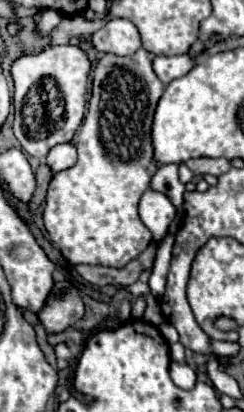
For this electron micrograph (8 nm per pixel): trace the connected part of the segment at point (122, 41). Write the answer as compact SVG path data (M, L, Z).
M128 19L106 21L104 27L92 35L92 41L98 51L114 55L132 55L142 47L140 33Z

